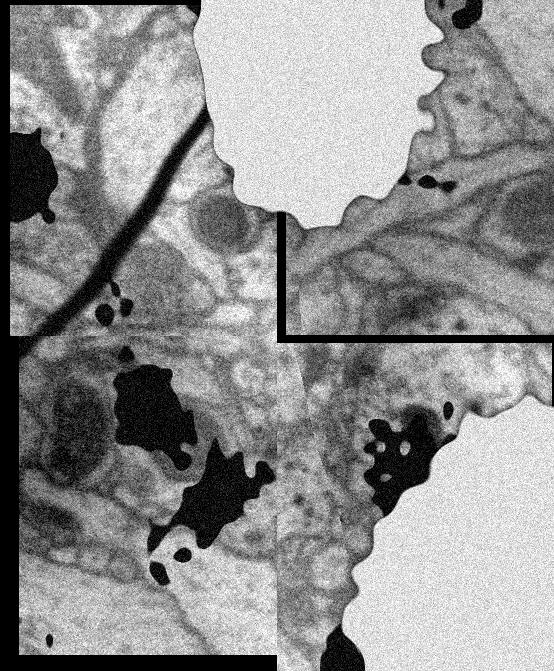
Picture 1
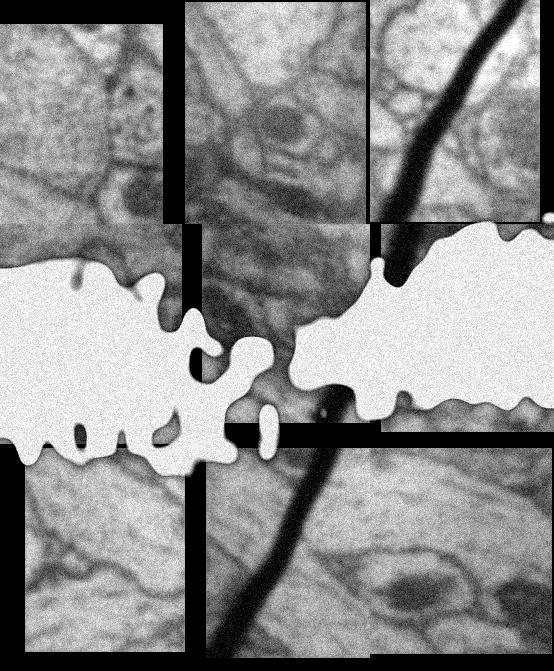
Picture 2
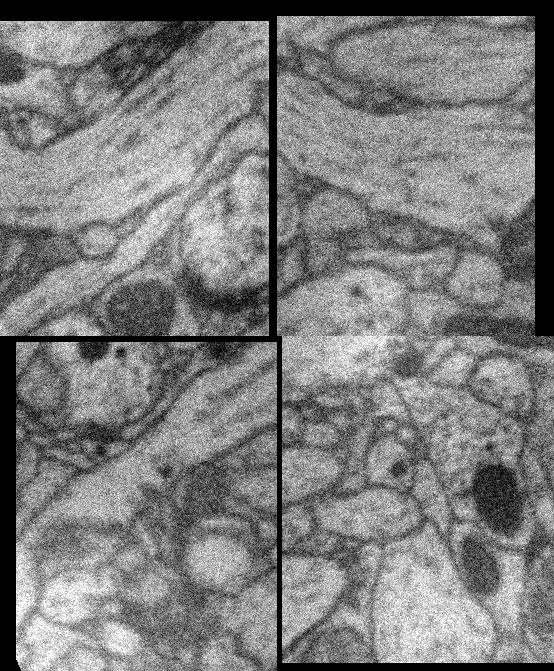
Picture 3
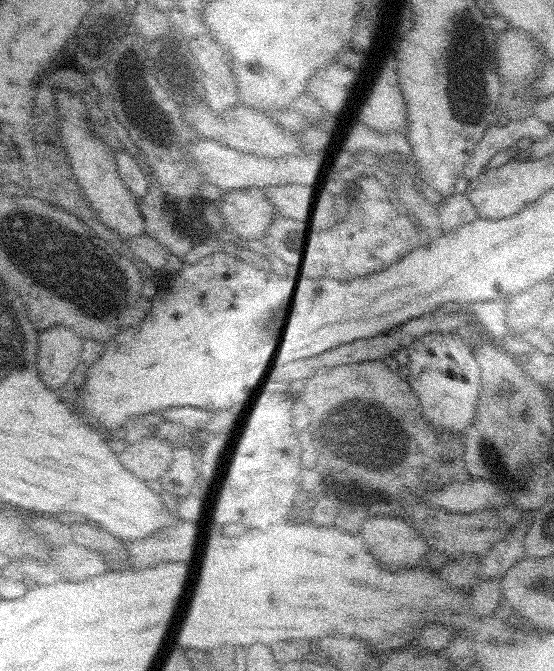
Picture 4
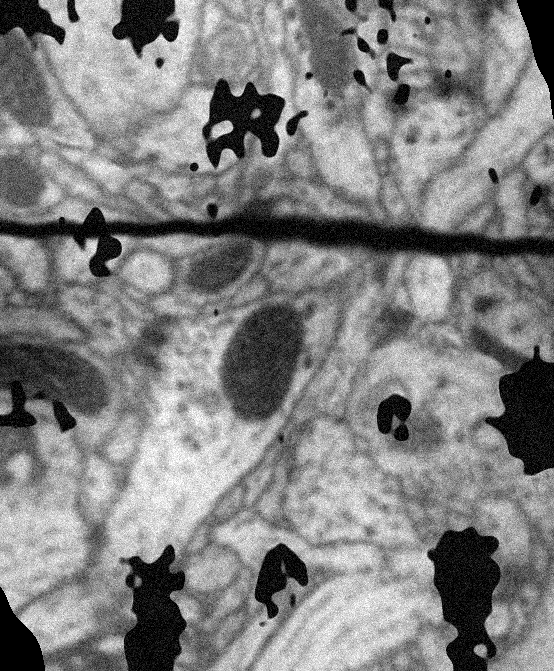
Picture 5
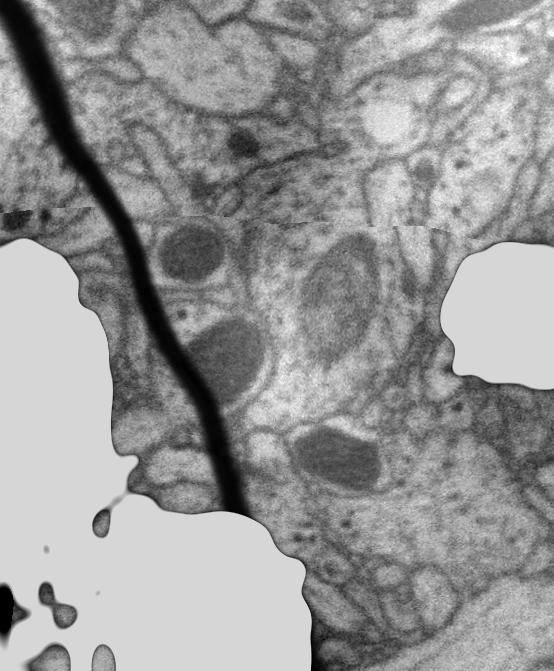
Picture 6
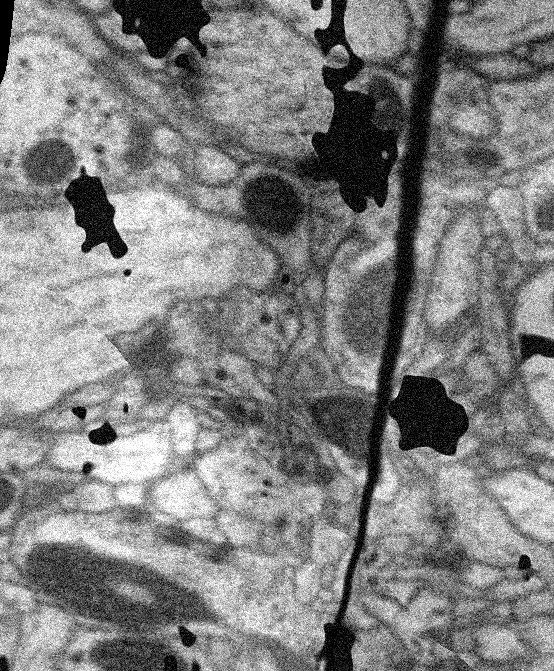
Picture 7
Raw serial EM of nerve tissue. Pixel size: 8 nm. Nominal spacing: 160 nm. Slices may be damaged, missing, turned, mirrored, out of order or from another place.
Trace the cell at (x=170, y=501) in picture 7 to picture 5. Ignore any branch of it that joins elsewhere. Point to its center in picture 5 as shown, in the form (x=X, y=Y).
(x=214, y=569)

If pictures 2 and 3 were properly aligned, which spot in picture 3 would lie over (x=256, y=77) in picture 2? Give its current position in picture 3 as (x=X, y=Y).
(x=427, y=506)

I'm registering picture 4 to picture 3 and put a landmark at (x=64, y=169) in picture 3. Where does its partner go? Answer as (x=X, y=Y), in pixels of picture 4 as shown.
(x=385, y=615)

